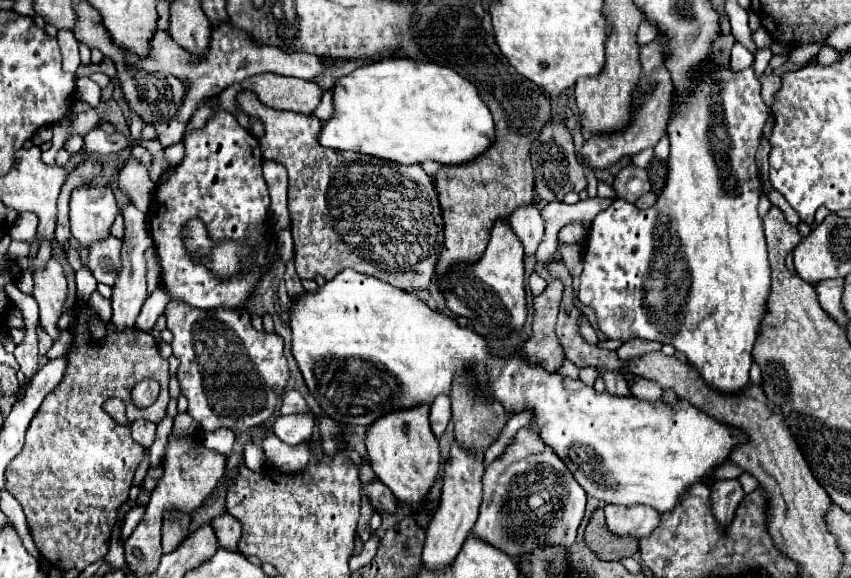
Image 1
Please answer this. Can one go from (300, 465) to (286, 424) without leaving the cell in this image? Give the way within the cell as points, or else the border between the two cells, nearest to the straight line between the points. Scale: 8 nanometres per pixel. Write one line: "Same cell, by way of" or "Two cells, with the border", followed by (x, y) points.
Two cells, with the border (272, 430), (272, 432), (283, 443), (286, 443), (287, 445), (297, 446), (301, 443), (308, 442)

